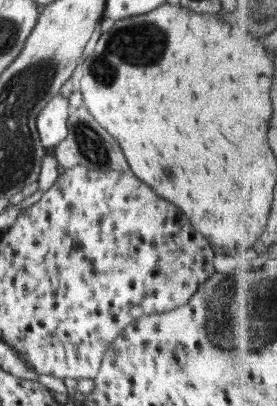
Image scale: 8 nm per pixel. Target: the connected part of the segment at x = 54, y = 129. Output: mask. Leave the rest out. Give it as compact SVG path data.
M57 94L37 115L37 132L46 150L56 147L63 139L67 138L68 130L68 99Z

